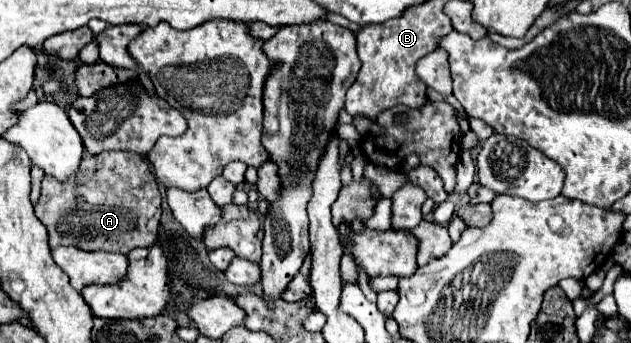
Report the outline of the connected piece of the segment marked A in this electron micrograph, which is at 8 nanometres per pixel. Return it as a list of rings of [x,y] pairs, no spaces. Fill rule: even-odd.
[[[117,150],[101,152],[97,156],[83,158],[81,172],[69,182],[57,182],[53,176],[45,176],[41,182],[41,198],[35,204],[35,216],[47,228],[51,248],[75,246],[89,252],[105,250],[129,254],[133,248],[151,248],[155,244],[161,218],[161,194],[149,164],[139,154]]]

